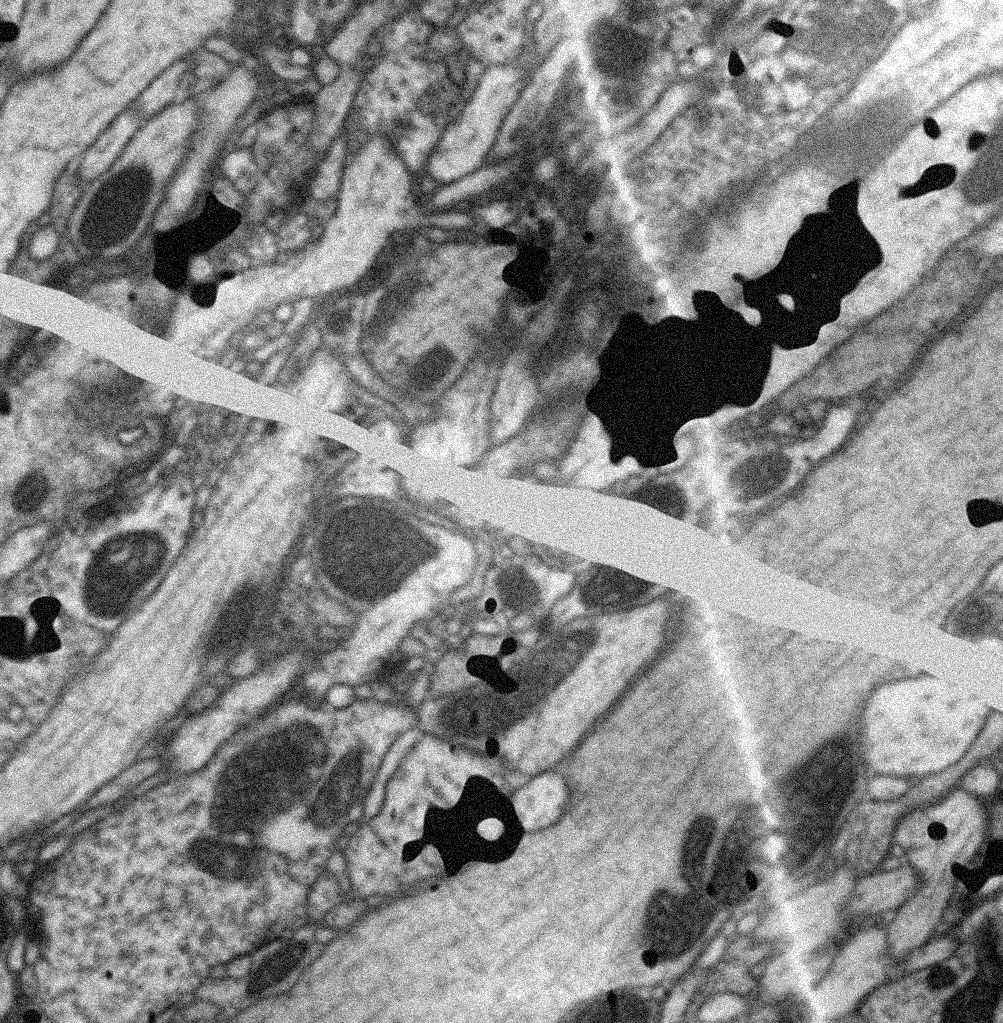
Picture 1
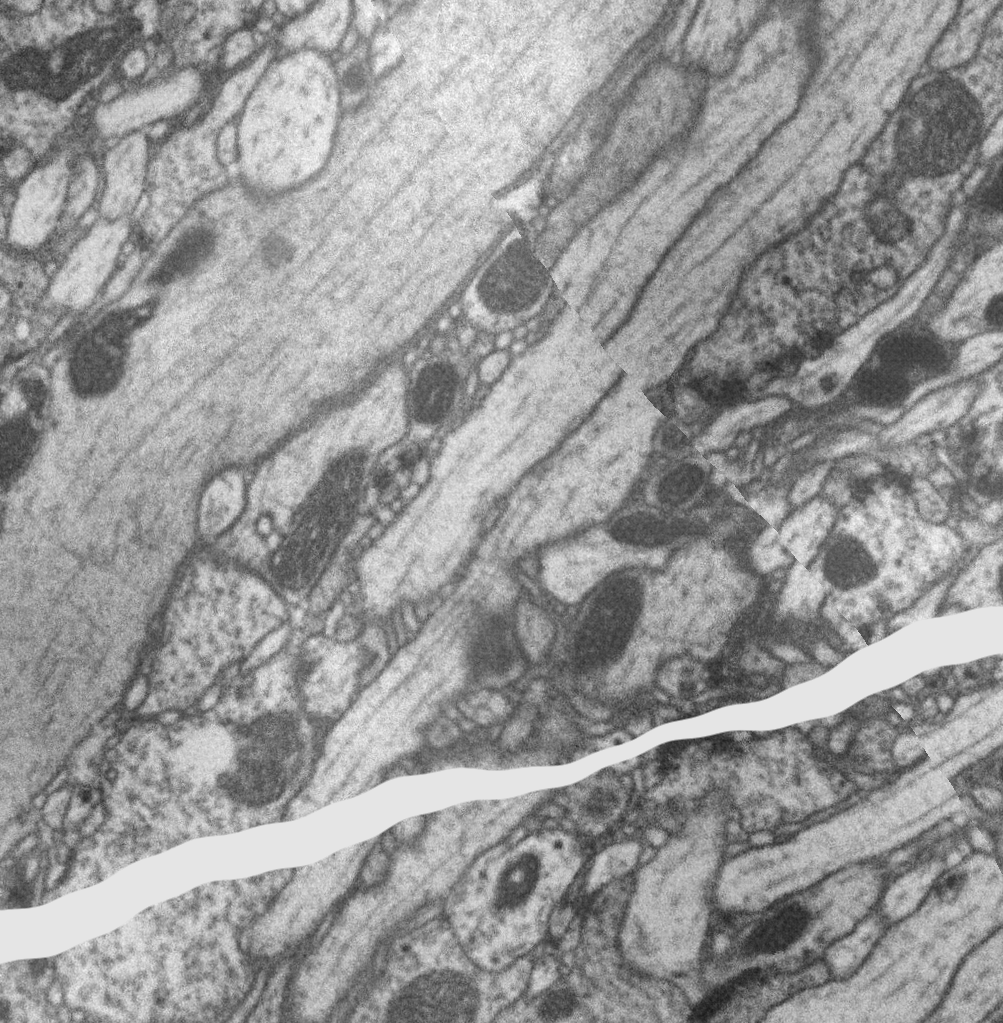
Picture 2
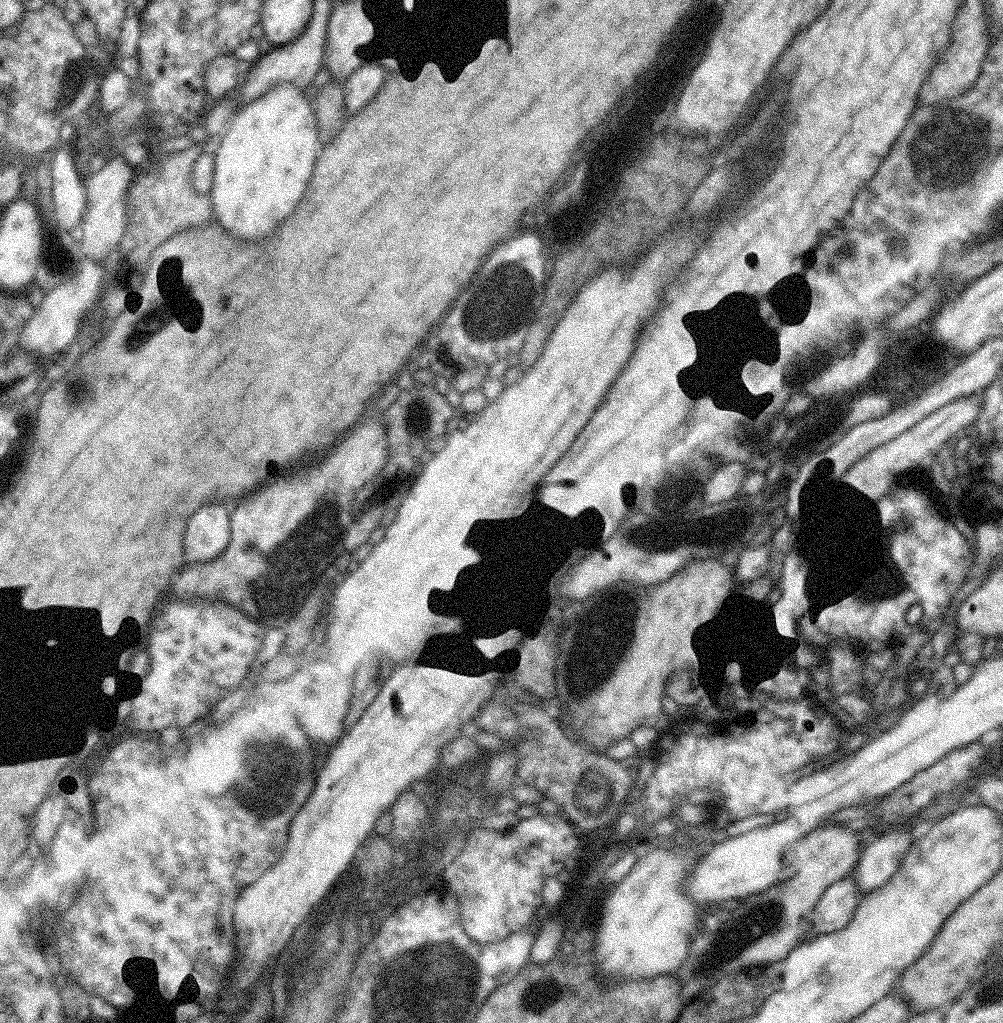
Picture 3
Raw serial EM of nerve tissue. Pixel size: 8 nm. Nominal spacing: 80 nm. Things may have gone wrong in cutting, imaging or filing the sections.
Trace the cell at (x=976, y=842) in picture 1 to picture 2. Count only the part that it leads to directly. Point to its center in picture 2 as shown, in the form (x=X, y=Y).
(x=135, y=110)

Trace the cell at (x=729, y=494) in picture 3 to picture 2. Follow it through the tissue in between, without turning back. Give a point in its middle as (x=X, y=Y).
(x=720, y=435)

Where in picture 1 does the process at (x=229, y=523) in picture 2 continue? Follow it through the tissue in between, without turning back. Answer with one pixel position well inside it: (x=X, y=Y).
(x=543, y=798)

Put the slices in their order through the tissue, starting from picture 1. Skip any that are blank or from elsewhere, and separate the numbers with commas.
1, 2, 3

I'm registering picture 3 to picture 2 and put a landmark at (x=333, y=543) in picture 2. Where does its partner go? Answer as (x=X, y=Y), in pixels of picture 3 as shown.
(x=317, y=568)

